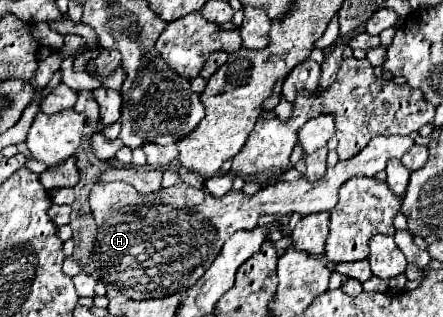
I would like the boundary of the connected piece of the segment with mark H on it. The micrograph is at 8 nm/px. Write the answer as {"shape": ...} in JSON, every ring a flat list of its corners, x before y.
{"shape":[[403,135,375,137,353,159,329,167,319,181,311,183,305,177,295,183,277,181,251,197,243,191,211,197,211,193,197,191,185,183,151,195,139,195,131,185,121,181,95,183,89,193,91,213,97,223,95,239,91,239,91,249,87,249,91,257,77,255,77,263,83,273,107,285,107,297,125,295,133,299,157,299,183,293,209,269,223,243,239,229,253,229,259,215,311,215,331,211,337,203,337,191,347,179,355,175,373,177,385,169,389,159,401,159,413,145,415,141]]}

